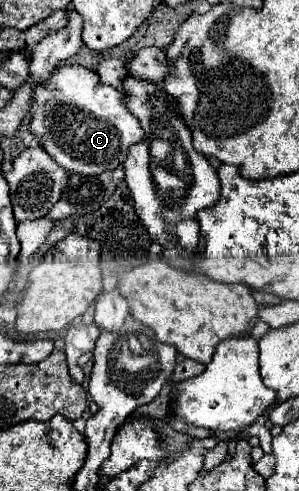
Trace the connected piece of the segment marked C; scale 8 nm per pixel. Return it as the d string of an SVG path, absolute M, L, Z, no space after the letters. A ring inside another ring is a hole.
M60 66L36 88L30 108L30 130L44 150L66 170L82 176L98 176L124 164L130 146L144 140L140 122L128 112L126 96L106 86L82 66Z

